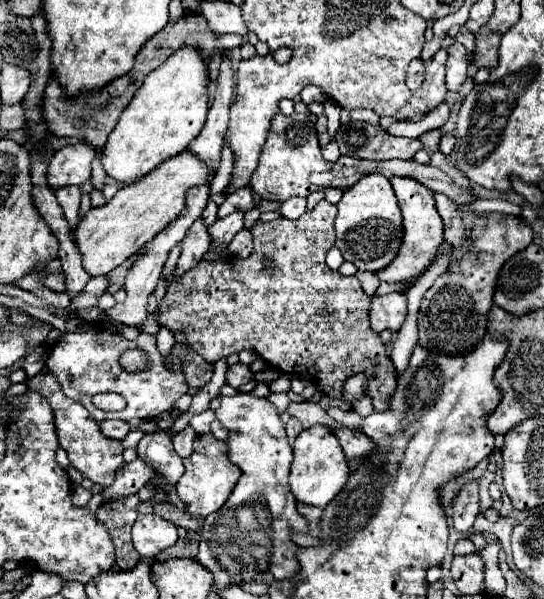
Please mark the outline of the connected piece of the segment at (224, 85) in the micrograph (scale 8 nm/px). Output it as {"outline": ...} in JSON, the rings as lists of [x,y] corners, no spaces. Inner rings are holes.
{"outline":[[[224,55],[214,105],[208,111],[208,119],[206,119],[204,129],[200,131],[198,139],[194,139],[194,143],[190,143],[190,147],[186,149],[190,153],[194,153],[198,159],[202,159],[206,163],[206,167],[210,167],[212,171],[216,171],[216,165],[220,163],[222,139],[224,139],[224,133],[228,127],[228,107],[230,107],[232,93],[234,93],[232,77],[234,77],[232,61]]]}

